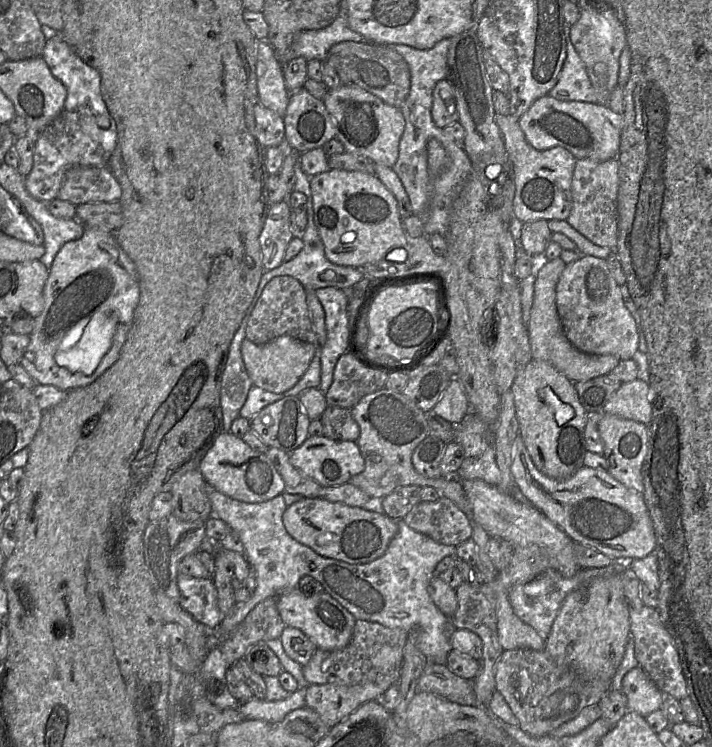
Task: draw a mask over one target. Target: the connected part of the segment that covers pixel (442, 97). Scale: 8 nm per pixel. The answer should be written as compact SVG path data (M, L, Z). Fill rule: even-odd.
M446 79L439 80L432 93L431 116L439 128L444 128L459 120L454 90Z

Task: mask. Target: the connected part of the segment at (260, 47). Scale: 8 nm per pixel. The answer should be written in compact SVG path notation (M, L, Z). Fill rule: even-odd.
M265 40L257 43L256 75L259 103L284 117L290 99L284 70L272 46Z

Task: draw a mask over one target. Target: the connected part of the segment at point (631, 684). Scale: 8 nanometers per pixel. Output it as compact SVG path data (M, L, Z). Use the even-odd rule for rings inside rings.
M641 666L625 674L622 691L627 697L628 711L634 711L646 717L661 707L662 692Z

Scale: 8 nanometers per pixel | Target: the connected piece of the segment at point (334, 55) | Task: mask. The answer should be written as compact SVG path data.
M342 41L330 48L326 61L334 67L342 84L359 86L396 108L402 106L409 94L409 65L403 56L384 44Z

